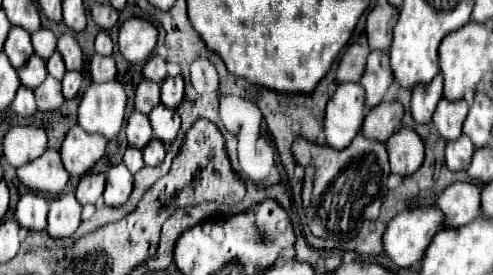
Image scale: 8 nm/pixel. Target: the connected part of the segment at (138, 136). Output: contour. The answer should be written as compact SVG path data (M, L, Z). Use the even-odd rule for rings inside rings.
M135 112L129 116L127 120L127 140L129 140L129 146L133 148L139 148L143 150L147 146L147 142L153 138L151 136L151 124L149 124L149 118L143 116L141 112Z

